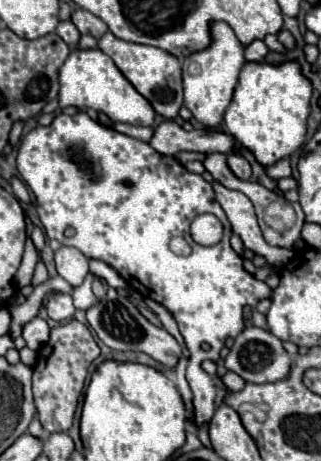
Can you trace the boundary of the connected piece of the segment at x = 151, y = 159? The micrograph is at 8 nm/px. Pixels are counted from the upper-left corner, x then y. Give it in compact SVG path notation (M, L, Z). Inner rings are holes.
M77 111L75 115L57 113L51 125L35 127L33 131L29 131L19 145L17 169L23 181L29 185L29 189L35 193L35 207L43 223L43 229L47 229L49 239L57 239L63 245L75 247L89 259L105 261L135 291L139 291L143 297L161 303L171 311L185 339L185 347L191 353L187 365L187 381L193 391L193 405L197 417L195 421L203 423L211 419L211 415L215 413L215 385L211 375L201 369L201 363L205 359L217 361L219 351L225 345L225 339L237 337L243 331L245 305L255 307L261 299L269 299L273 293L273 289L265 281L257 281L251 273L245 271L243 257L231 249L229 239L233 231L225 211L215 201L211 183L207 183L201 175L187 171L175 157L159 155L149 143L143 143L111 127L105 127L91 119L85 111ZM201 213L213 213L225 225L223 239L213 247L197 245L189 235L191 221ZM67 227L75 229L73 237L65 237L63 231ZM177 235L181 235L185 240L179 242L173 238L169 243L171 237Z

